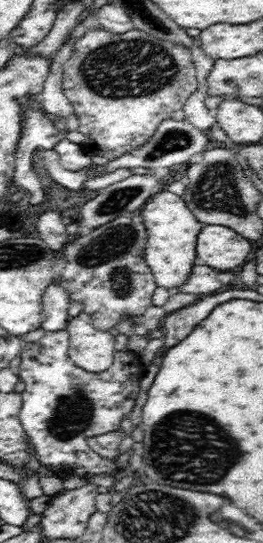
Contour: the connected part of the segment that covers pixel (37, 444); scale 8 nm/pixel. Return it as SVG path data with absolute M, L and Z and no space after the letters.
M67 330L46 332L37 342L26 342L21 351L20 364L16 373L23 379L25 389L21 392L23 399L19 421L23 426L28 443L36 461L42 466L49 466L56 471L58 477L81 477L87 479L91 475L112 473L116 469L114 460L98 455L87 442L88 438L98 437L110 432L122 432L128 429L127 417L134 409L136 397L140 391L139 382L144 367L138 353L127 347L129 334L115 332L115 356L113 364L100 373L90 373L77 365L69 356L69 335Z

